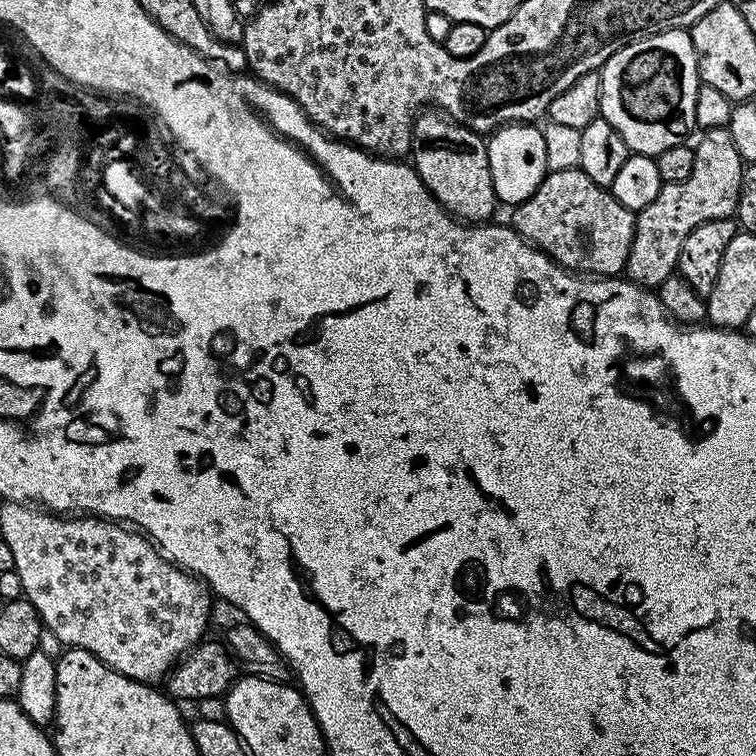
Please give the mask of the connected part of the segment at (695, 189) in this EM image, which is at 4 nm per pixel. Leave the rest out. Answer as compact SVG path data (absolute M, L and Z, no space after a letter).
M728 128L703 130L701 137L694 144L692 173L683 182L664 183L658 190L658 198L636 213L636 229L626 276L643 288L659 289L660 284L676 272L678 250L682 250L682 242L686 242L686 234L690 234L690 230L702 226L702 222L736 215L746 162L738 154L738 146L734 146L734 138L730 138Z

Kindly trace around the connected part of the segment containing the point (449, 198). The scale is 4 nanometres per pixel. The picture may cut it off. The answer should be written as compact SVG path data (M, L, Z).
M428 110L417 116L412 126L411 163L414 165L418 178L426 191L461 222L488 222L493 219L492 211L498 208L494 178L490 178L490 154L487 139L472 128L464 128L443 114Z

